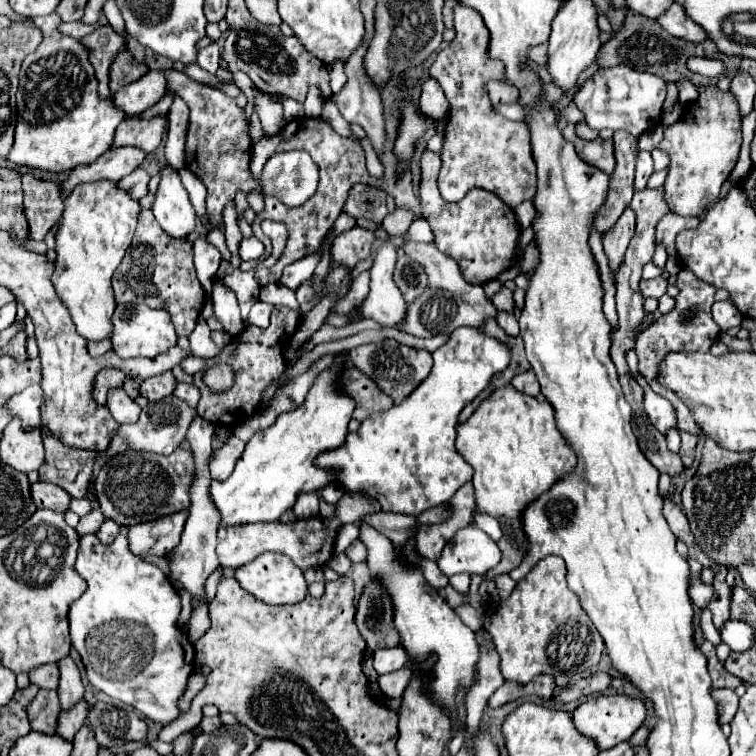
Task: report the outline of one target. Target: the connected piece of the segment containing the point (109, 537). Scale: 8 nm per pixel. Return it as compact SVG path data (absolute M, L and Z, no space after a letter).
M106 519L106 521L102 523L102 527L98 529L96 537L98 537L102 543L110 545L110 541L114 541L114 537L118 537L118 533L120 533L120 527L118 527L118 525L114 525L114 521Z

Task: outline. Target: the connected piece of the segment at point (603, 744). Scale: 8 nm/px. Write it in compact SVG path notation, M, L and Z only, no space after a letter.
M614 693L614 695L598 695L598 697L592 697L584 703L580 703L576 707L576 711L572 713L574 717L574 725L578 727L580 733L592 737L598 745L598 749L610 749L614 745L618 745L620 741L626 741L634 735L634 731L644 723L646 719L646 701L642 697L628 697L628 695L620 695L620 693Z

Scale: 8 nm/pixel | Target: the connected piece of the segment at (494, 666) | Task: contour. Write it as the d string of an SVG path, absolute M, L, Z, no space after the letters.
M484 645L484 649L480 651L480 663L478 663L478 681L470 691L468 697L468 717L466 723L470 729L476 729L480 725L482 713L488 705L490 695L504 683L504 677L500 675L498 669L498 653L494 651L492 645Z

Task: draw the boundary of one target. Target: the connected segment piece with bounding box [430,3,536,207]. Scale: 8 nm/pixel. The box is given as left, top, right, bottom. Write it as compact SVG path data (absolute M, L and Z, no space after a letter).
M462 3L454 7L454 29L454 41L438 53L430 67L430 75L442 85L450 101L450 119L446 125L444 147L440 151L440 193L446 201L460 201L468 189L482 187L496 193L510 207L516 207L522 201L532 201L536 193L536 165L532 159L528 127L522 121L496 119L484 89L486 81L502 81L504 73L500 61L488 59L486 51L490 33L482 17Z

